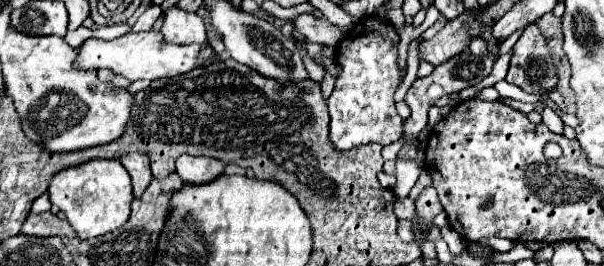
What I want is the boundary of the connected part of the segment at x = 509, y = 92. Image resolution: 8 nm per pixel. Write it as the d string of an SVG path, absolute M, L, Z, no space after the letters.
M501 80L494 85L496 90L499 92L501 97L512 98L515 100L522 101L524 103L536 102L541 98L540 94L527 94L519 87L508 83L506 80Z

